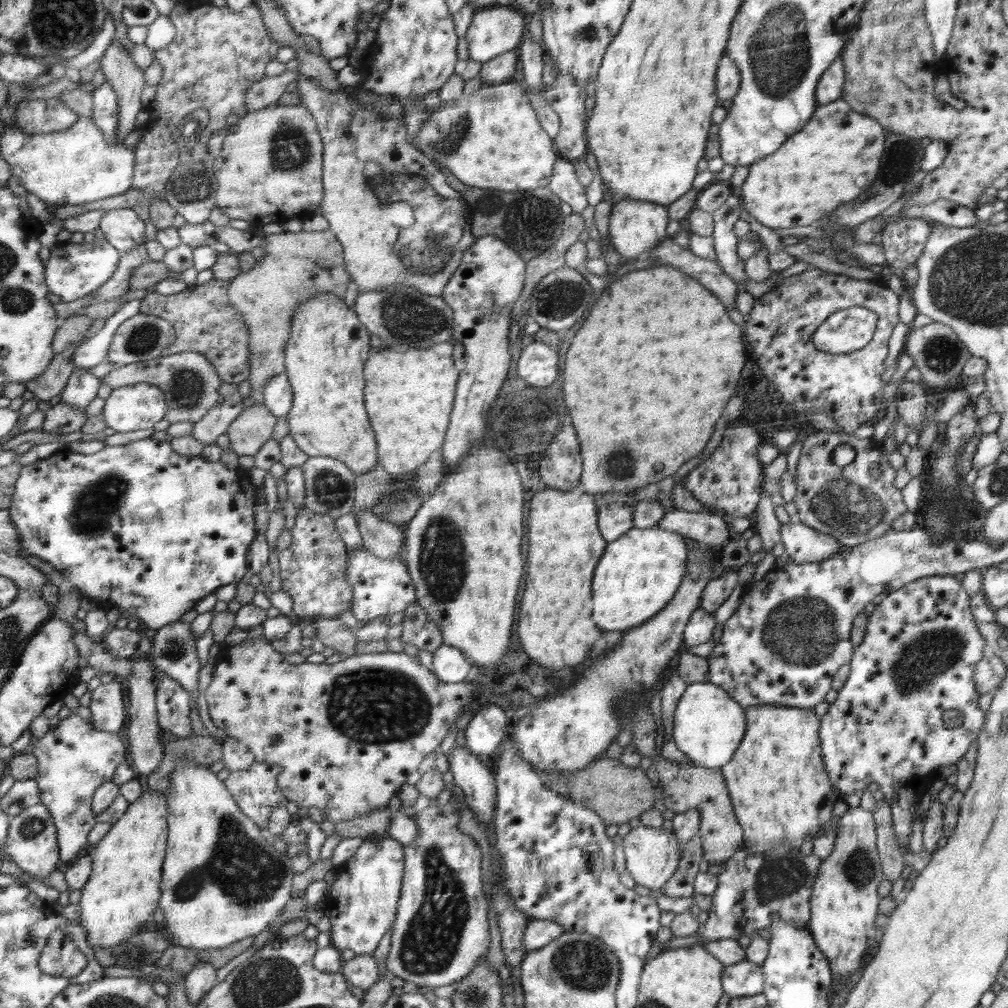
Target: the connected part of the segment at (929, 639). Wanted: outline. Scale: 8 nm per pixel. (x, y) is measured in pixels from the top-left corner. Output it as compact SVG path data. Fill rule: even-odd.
M954 575L919 578L918 581L912 581L908 585L904 585L903 588L887 594L886 598L875 606L874 611L869 616L867 631L862 639L861 645L855 648L855 654L849 662L850 675L846 682L844 682L844 685L838 690L836 700L834 700L834 703L829 704L828 712L823 716L824 730L819 730L819 737L824 738L823 761L828 762L828 778L831 779L832 783L835 783L835 787L840 790L843 798L849 794L860 792L868 788L870 782L875 782L878 789L883 793L882 802L889 804L891 808L893 831L897 837L897 844L901 844L901 846L910 844L911 832L913 832L913 824L915 824L916 804L921 799L910 798L910 796L908 798L906 796L902 798L900 796L902 788L906 788L906 782L912 780L914 776L926 776L926 774L930 774L932 770L937 770L941 766L948 764L955 765L967 754L967 750L971 748L971 745L978 740L979 733L986 724L986 712L978 706L980 694L976 688L974 678L976 666L985 657L982 653L984 646L986 646L986 640L980 634L977 623L972 616L971 608L969 607L969 596L964 590L964 587L962 587L961 582ZM946 710L962 711L964 715L962 725L947 728L947 725L942 720L942 714Z

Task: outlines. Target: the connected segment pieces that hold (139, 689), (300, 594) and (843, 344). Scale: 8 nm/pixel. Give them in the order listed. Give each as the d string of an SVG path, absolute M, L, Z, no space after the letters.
M134 655L131 657L134 663L132 678L129 678L129 690L131 698L131 722L127 729L127 735L130 737L131 752L134 763L134 771L141 773L141 778L146 779L150 776L165 759L167 745L161 739L163 731L159 719L159 708L157 705L157 682L156 676L158 668L150 660L149 656Z
M309 508L296 509L294 528L291 531L292 544L278 552L280 565L281 589L293 600L293 611L300 618L308 616L320 618L337 618L342 612L351 610L353 605L353 588L348 582L347 570L348 552L345 543L336 530L335 520L326 514L318 514Z
M864 307L834 312L814 334L814 345L830 355L845 355L864 348L878 329L879 316Z

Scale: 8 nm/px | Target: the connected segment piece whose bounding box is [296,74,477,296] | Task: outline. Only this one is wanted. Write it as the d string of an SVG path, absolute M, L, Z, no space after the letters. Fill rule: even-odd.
M303 74L299 75L296 82L299 84L296 90L302 95L301 104L312 112L314 120L318 122L323 142L324 198L320 204L321 215L329 222L329 229L343 246L345 267L352 281L358 284L360 291L383 289L394 283L402 283L412 285L424 294L442 296L443 288L451 280L452 273L462 264L464 251L477 239L471 233L468 208L458 202L461 195L447 183L447 175L409 143L404 120L396 124L396 120L386 122L384 118L374 118L374 114L368 116L368 112L362 112L360 102L348 93L326 92L326 89L315 87L310 78Z

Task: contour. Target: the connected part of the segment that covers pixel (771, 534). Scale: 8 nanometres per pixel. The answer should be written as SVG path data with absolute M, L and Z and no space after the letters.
M764 491L756 504L756 523L757 535L762 539L762 548L771 551L778 542L780 542L780 522L774 512L774 504L772 503L771 494Z

